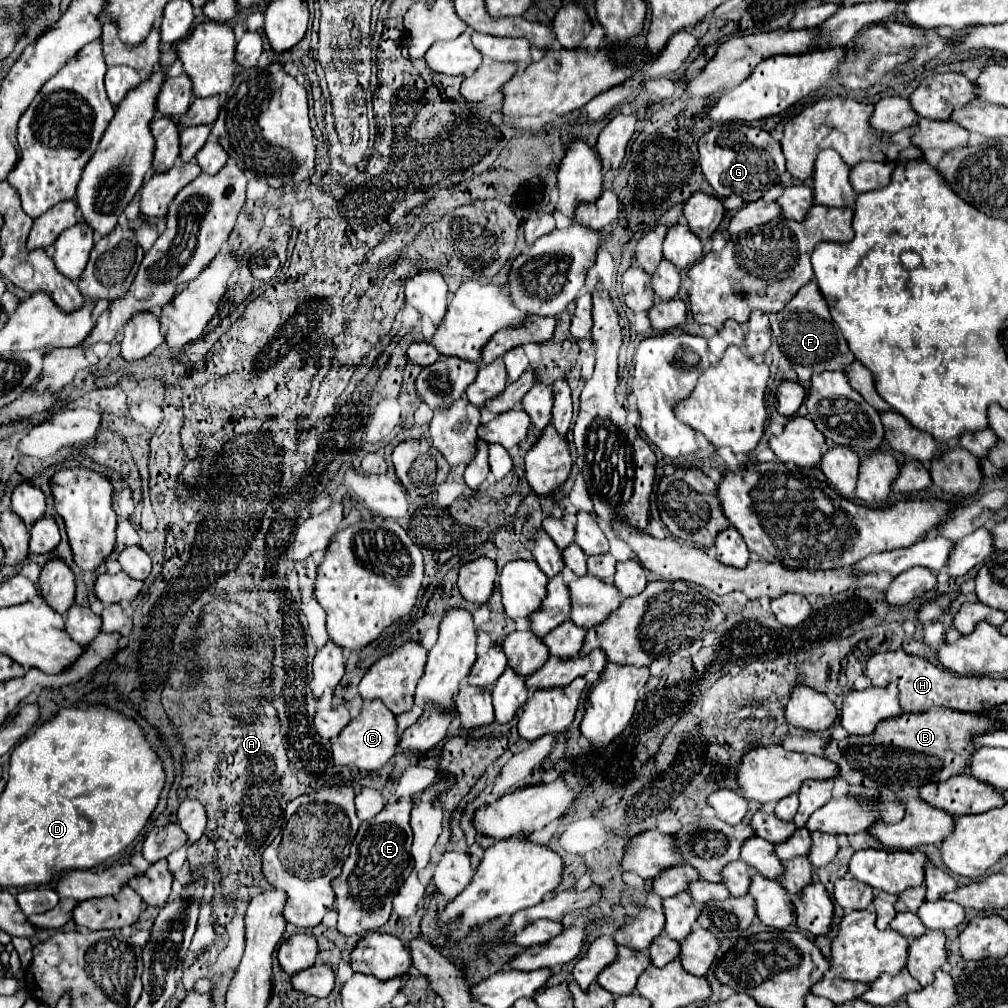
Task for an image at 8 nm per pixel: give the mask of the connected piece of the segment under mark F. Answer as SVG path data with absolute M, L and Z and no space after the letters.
M810 280L806 286L802 286L792 298L792 302L788 302L788 306L778 312L778 324L774 324L772 330L780 350L792 362L792 368L802 382L810 380L810 376L816 372L844 370L844 366L854 360L854 354L846 346L840 328L832 322L828 304L824 302L816 280Z

